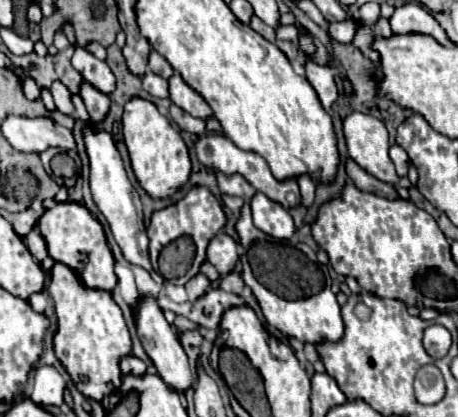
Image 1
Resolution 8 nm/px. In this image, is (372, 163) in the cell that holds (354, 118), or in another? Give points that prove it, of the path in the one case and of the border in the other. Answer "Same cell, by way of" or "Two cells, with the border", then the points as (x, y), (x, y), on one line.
Same cell, by way of (364, 141)

